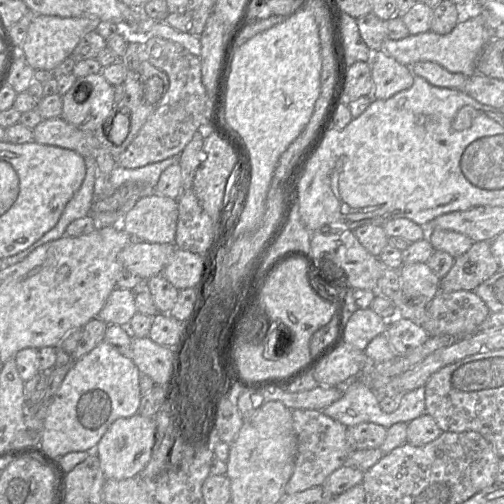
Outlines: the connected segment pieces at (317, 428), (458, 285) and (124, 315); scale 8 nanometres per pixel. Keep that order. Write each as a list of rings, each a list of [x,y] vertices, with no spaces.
[[[292,410],[292,422],[297,437],[297,452],[293,473],[285,486],[286,495],[322,485],[333,471],[344,465],[347,456],[354,451],[346,438],[347,427],[320,410]]]
[[[491,241],[473,242],[464,254],[455,258],[450,271],[440,279],[439,291],[473,291],[499,270],[491,252]]]
[[[116,287],[107,298],[97,317],[107,324],[127,327],[136,312],[132,290]]]

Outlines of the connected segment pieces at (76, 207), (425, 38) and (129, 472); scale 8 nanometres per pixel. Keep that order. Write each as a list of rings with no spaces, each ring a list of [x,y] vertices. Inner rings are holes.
[[[95,156],[83,158],[86,160],[86,176],[79,190],[66,204],[58,223],[26,250],[1,259],[2,269],[21,262],[38,247],[62,238],[66,235],[66,229],[71,222],[91,214],[92,204],[95,200],[95,181],[98,171],[95,166]]]
[[[481,14],[457,23],[451,32],[445,35],[428,31],[416,35],[408,35],[400,40],[387,38],[382,43],[380,50],[399,63],[413,66],[420,61],[430,61],[439,64],[451,73],[462,73],[471,77],[476,73],[476,59],[482,49],[490,42],[490,36],[484,26]]]
[[[139,413],[131,417],[117,418],[101,437],[94,451],[99,457],[102,470],[107,479],[122,480],[138,475],[148,464],[155,443],[156,424],[154,417],[144,417]]]

